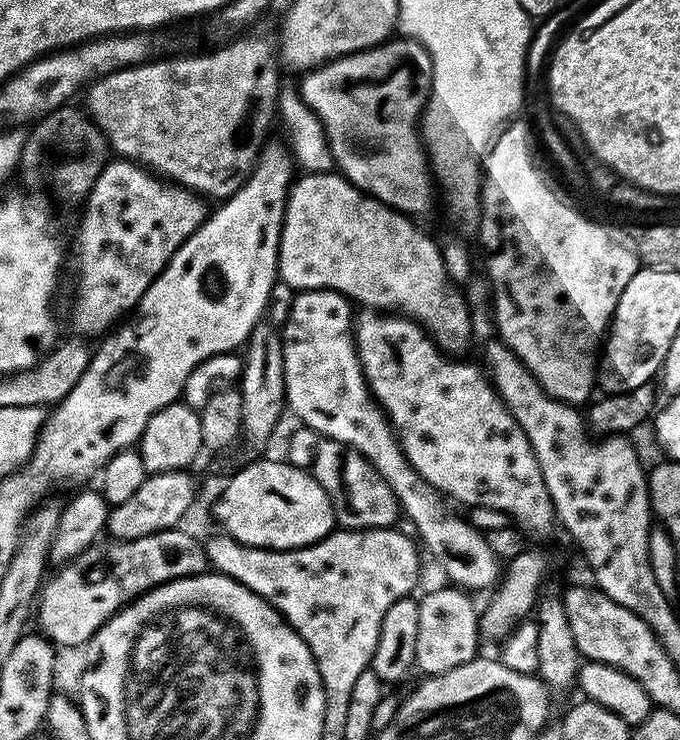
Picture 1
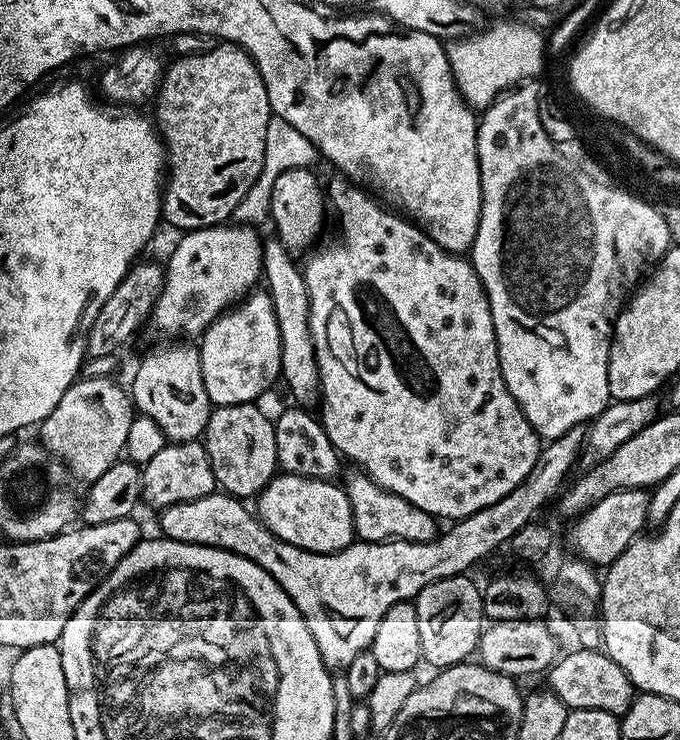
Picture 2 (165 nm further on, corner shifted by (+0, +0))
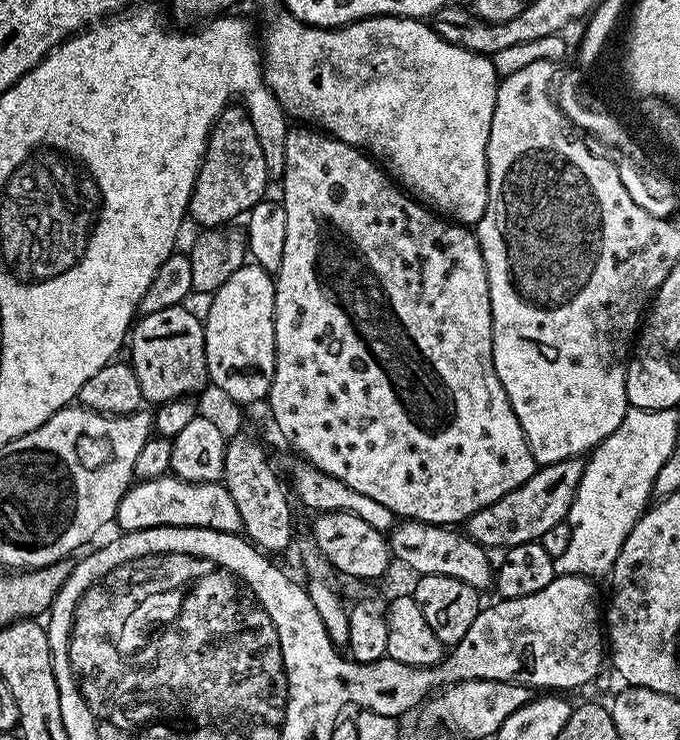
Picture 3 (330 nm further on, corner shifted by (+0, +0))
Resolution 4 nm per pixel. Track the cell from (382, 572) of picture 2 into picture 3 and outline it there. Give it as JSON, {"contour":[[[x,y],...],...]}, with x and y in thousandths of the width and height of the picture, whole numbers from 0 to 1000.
{"contour":[[[249,641],[196,653],[174,678],[168,708],[176,712],[178,720],[216,714],[307,714],[351,720],[356,695],[350,695],[350,684],[344,684],[344,673],[338,673],[328,653],[287,654]]]}

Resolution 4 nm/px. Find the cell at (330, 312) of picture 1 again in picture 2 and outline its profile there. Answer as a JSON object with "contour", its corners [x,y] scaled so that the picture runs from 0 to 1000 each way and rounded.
{"contour":[[[409,322],[390,323],[388,331],[388,365],[387,382],[400,412],[403,424],[409,430],[409,446],[412,447],[412,500],[415,514],[424,518],[429,535],[437,547],[459,549],[468,541],[468,504],[465,501],[465,474],[459,466],[459,453],[453,439],[453,393],[447,380],[446,366],[434,357],[431,347],[421,343],[415,326]]]}

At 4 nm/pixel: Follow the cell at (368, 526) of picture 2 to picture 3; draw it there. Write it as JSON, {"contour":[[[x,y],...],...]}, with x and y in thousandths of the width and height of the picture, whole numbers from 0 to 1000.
{"contour":[[[594,703],[576,714],[571,724],[571,741],[576,745],[584,758],[600,762],[613,780],[654,778],[656,781],[674,781],[674,786],[685,786],[685,792],[697,792],[701,797],[722,796],[726,789],[726,757],[722,757],[719,742],[710,741],[700,730],[681,718],[651,708],[622,708],[619,703]]]}

